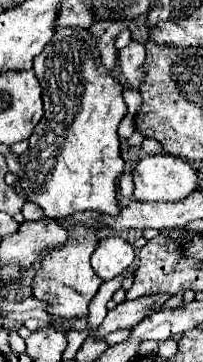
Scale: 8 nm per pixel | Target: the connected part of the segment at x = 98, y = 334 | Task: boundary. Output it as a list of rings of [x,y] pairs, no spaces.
[[[151,294],[139,300],[127,300],[123,304],[117,304],[115,310],[109,310],[105,320],[101,322],[101,326],[97,326],[95,330],[89,330],[89,336],[95,340],[103,340],[109,332],[121,330],[121,328],[131,328],[133,324],[137,324],[137,320],[143,320],[145,316],[149,316],[153,312],[153,308],[159,308],[169,296],[161,296],[161,294]]]

